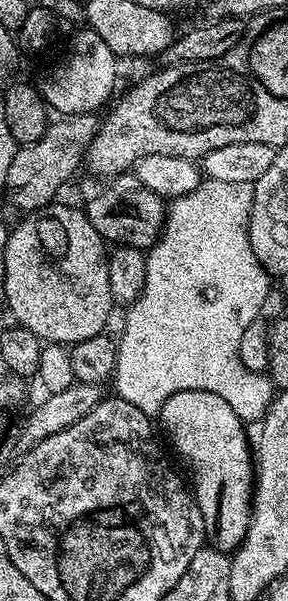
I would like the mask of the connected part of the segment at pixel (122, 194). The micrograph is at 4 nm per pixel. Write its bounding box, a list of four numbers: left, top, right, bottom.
[82,172,167,252]

